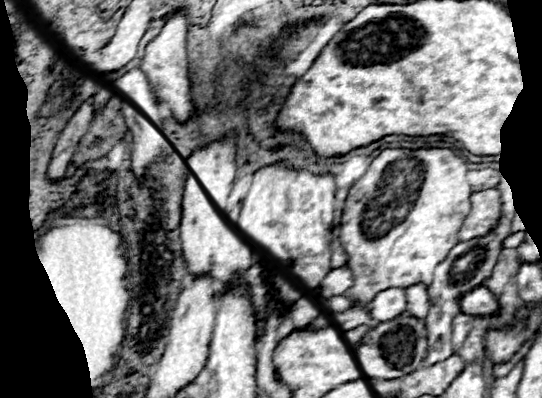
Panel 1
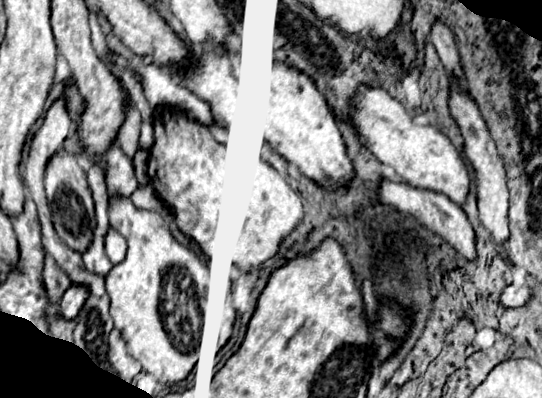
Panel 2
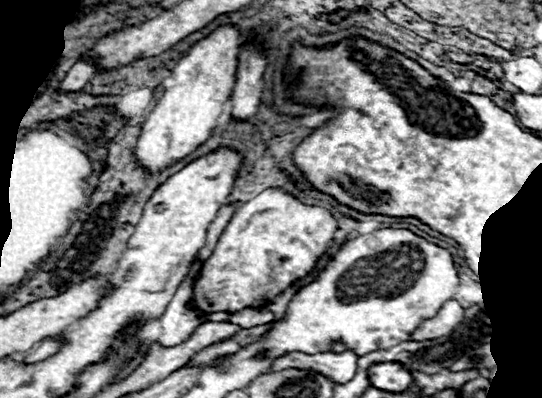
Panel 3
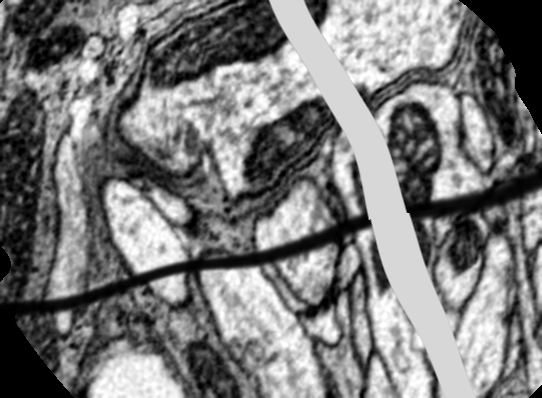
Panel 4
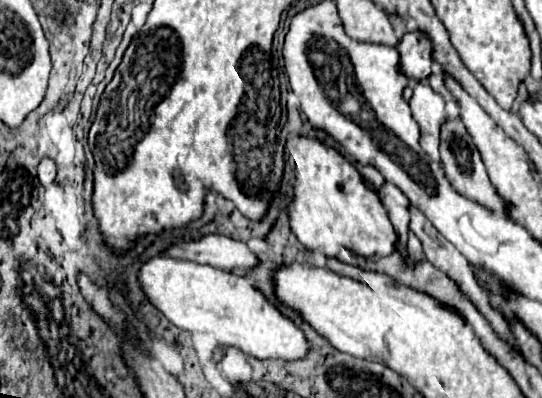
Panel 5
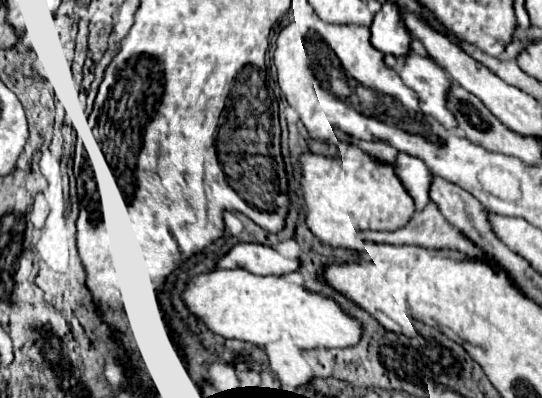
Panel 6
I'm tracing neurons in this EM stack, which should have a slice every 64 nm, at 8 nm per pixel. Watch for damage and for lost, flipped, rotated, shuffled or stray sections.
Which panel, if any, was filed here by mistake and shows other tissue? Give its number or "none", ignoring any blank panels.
none

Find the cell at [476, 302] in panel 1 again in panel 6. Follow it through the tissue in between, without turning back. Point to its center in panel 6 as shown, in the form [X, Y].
[389, 37]

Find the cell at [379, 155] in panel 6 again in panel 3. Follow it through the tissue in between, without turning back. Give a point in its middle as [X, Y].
[279, 306]

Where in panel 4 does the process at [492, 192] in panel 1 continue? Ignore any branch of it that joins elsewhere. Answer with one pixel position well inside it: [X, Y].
[478, 138]

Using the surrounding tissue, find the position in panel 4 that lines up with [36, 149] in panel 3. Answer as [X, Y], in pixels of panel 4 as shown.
[97, 370]

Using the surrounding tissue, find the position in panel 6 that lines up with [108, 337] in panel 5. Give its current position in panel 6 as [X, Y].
[120, 374]

